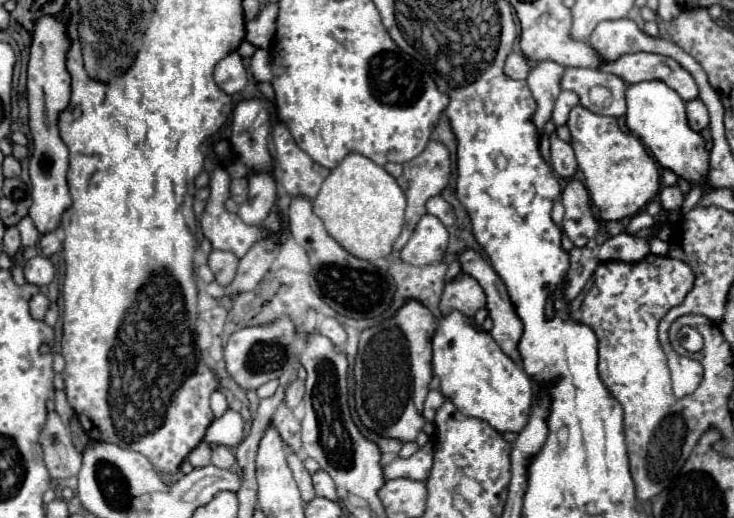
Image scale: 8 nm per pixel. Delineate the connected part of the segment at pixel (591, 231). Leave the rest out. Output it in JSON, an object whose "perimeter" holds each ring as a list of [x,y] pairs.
{"perimeter":[[[573,178],[565,186],[561,194],[563,206],[565,206],[565,216],[561,222],[561,228],[565,236],[575,244],[575,246],[585,246],[587,240],[597,236],[599,222],[591,210],[589,204],[589,194],[581,180]]]}

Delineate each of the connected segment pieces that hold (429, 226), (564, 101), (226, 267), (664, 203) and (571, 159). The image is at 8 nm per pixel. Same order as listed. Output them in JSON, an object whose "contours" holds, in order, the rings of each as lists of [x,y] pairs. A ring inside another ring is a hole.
{"contours":[[[[425,214],[419,224],[415,226],[415,232],[411,240],[405,244],[405,248],[399,252],[399,258],[413,266],[427,266],[437,260],[441,260],[445,248],[447,248],[447,228],[439,222],[439,218]]],[[[561,92],[557,102],[555,102],[555,110],[553,110],[553,122],[557,126],[565,124],[567,122],[567,116],[569,116],[569,110],[579,102],[579,98],[575,96],[575,92]]],[[[211,250],[209,254],[209,268],[215,274],[215,282],[221,286],[229,286],[235,278],[239,258],[233,252],[223,252],[223,250]]],[[[669,186],[669,188],[663,188],[659,192],[659,202],[661,202],[661,210],[667,212],[667,214],[671,214],[671,212],[675,212],[675,210],[681,208],[683,194],[681,194],[681,190],[677,186]]],[[[557,134],[551,136],[551,166],[561,178],[573,178],[577,172],[577,160],[571,144],[559,140]]]]}

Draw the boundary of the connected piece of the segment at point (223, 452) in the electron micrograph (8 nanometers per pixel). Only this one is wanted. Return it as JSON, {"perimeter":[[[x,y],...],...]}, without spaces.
{"perimeter":[[[213,446],[211,448],[211,462],[217,468],[231,468],[235,464],[235,454],[231,452],[229,446]]]}

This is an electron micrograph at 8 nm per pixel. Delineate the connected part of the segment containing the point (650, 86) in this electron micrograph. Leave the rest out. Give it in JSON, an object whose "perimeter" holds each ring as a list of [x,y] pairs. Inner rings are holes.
{"perimeter":[[[661,80],[639,82],[627,88],[627,128],[645,144],[663,168],[675,172],[691,186],[703,186],[707,182],[709,152],[705,150],[705,140],[689,126],[681,96]]]}

